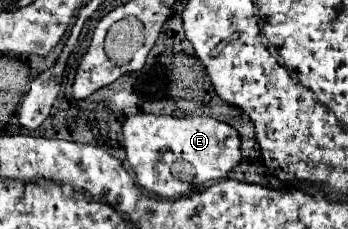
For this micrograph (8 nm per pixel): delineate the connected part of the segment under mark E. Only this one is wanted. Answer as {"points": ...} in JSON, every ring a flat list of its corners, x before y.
{"points":[[133,114,123,122,123,144,137,182,163,198,187,196,205,184,225,178,241,162,239,132,209,116]]}

